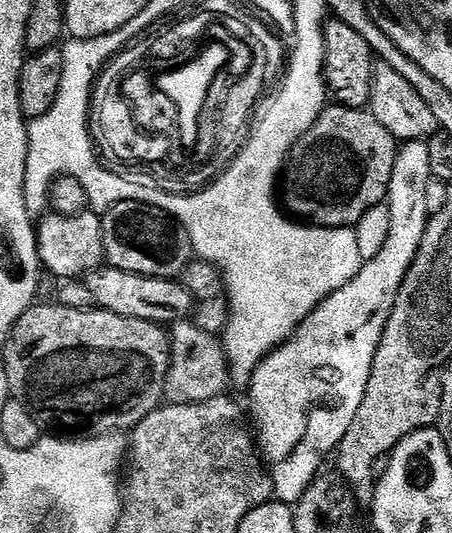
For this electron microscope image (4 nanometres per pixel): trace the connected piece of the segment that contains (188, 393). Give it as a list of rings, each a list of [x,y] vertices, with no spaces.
[[[195,319],[179,320],[170,326],[172,357],[166,374],[164,400],[169,404],[197,404],[225,395],[230,388],[227,354],[219,335],[211,336],[195,324]]]

